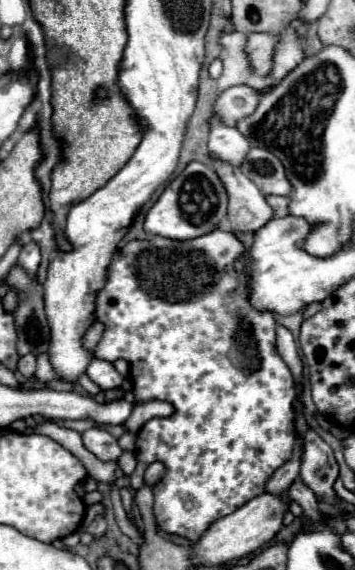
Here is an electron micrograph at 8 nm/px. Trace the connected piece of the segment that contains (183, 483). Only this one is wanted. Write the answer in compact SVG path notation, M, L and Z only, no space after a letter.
M214 229L208 235L202 235L198 239L180 243L164 237L152 237L150 241L130 241L126 243L126 249L116 251L110 267L108 267L108 281L106 287L98 293L96 299L96 319L106 325L106 331L96 345L96 357L104 361L116 361L116 359L126 359L130 363L130 375L134 381L134 399L144 401L144 399L162 399L168 401L174 407L174 413L170 417L158 417L150 419L144 423L140 433L136 435L136 471L130 475L132 489L140 489L144 485L144 471L152 461L162 461L166 465L166 475L160 479L154 487L154 517L160 523L160 527L168 533L176 533L186 539L198 539L214 521L220 517L226 517L234 513L238 507L254 499L256 495L264 493L264 483L272 477L272 473L284 465L294 451L296 443L296 433L294 433L294 399L296 399L296 389L294 389L294 379L292 373L288 371L286 363L280 359L276 351L276 321L272 313L268 311L256 311L248 303L248 293L244 287L244 275L234 267L234 263L244 255L244 245L228 231Z

